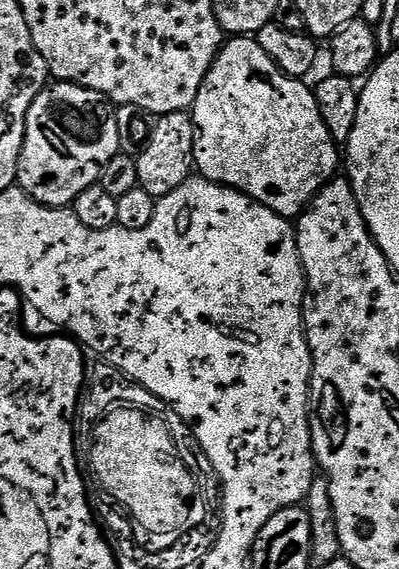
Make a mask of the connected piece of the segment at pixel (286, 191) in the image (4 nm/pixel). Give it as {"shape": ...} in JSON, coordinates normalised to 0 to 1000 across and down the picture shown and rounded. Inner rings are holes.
{"shape":[[[581,63],[554,79],[551,91],[539,105],[531,107],[526,127],[516,127],[516,141],[496,162],[476,195],[481,214],[491,221],[491,251],[486,253],[486,292],[509,311],[531,320],[554,320],[561,327],[576,327],[584,334],[609,334],[614,341],[629,344],[642,355],[654,355],[667,366],[677,366],[692,376],[702,376],[724,387],[739,387],[772,367],[792,339],[812,329],[820,320],[845,311],[847,299],[842,290],[855,290],[857,271],[847,265],[847,251],[827,239],[817,218],[802,202],[802,192],[792,181],[792,169],[779,149],[769,151],[769,142],[729,137],[724,130],[712,130],[707,120],[657,84],[644,77],[639,65],[632,63]]]}

